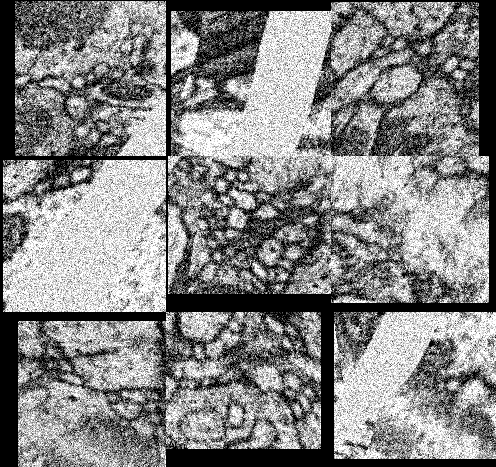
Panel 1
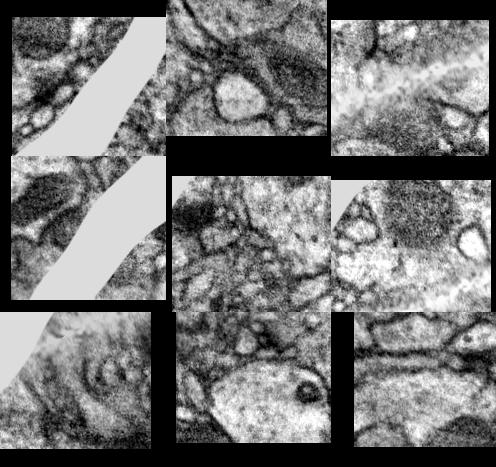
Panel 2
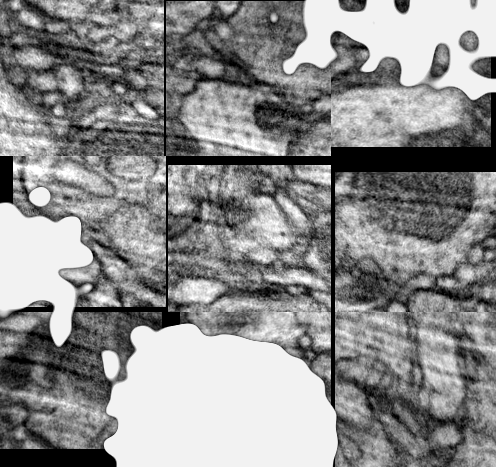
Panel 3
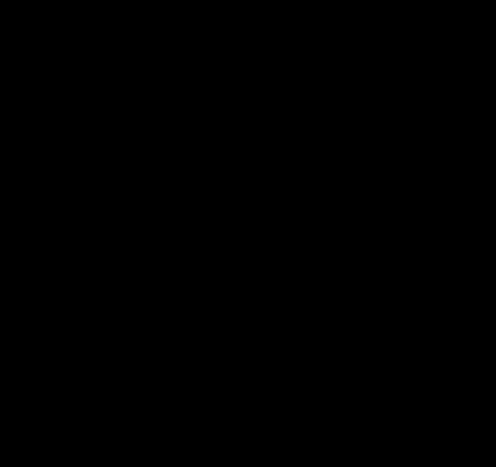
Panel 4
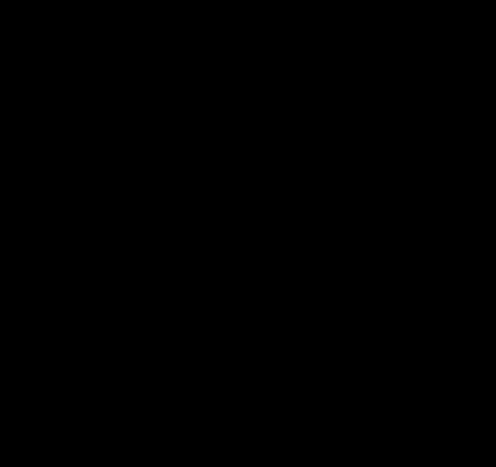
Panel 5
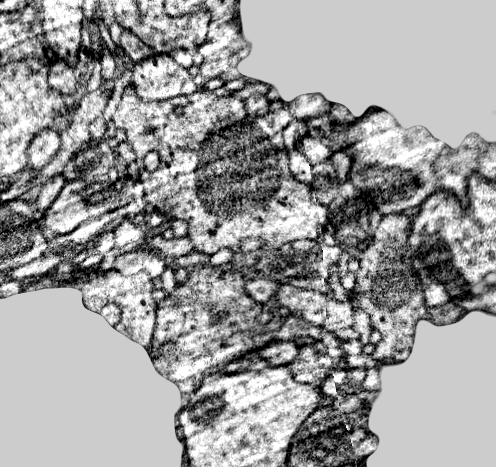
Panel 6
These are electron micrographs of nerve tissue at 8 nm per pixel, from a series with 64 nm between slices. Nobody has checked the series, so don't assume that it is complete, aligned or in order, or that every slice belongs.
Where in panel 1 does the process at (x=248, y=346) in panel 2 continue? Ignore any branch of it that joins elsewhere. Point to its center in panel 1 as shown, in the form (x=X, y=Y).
(x=77, y=175)

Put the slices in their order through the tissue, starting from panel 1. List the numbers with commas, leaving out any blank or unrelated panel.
1, 3, 6, 2

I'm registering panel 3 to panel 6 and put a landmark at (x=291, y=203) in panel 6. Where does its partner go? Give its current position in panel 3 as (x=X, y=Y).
(x=363, y=222)

